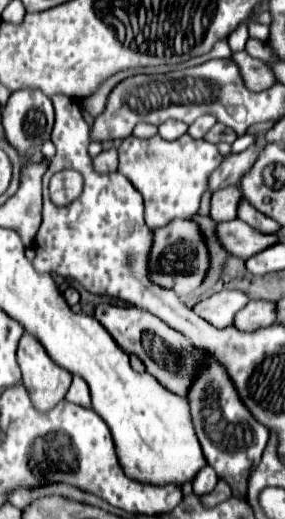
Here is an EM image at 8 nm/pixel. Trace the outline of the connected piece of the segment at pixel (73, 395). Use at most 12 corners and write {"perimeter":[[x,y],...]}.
{"perimeter":[[73,375],[65,399],[91,407],[89,387]]}

